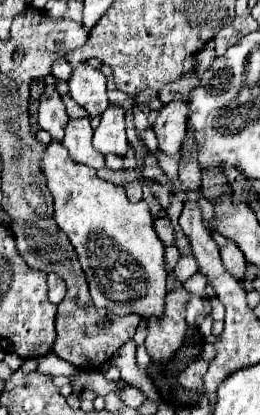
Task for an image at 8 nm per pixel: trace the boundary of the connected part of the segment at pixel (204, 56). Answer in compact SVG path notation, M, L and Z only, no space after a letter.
M210 40L198 54L196 54L196 60L198 60L198 76L204 74L204 70L210 66L210 62L216 58L214 54L214 42Z

